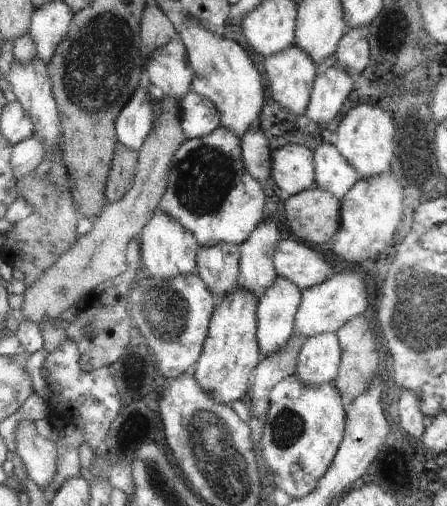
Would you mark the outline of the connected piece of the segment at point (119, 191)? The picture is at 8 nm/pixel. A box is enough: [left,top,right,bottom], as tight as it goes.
[107,143,138,202]

